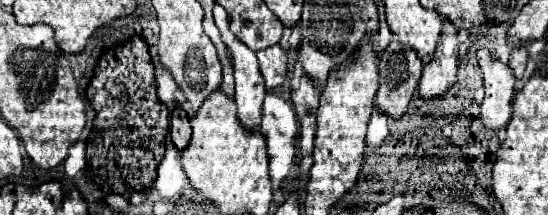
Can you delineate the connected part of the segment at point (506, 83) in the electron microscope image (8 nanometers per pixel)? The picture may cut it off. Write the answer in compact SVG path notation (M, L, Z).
M487 48L477 50L477 60L483 70L485 98L481 102L481 120L487 128L501 130L513 114L515 74L507 62L493 58Z

